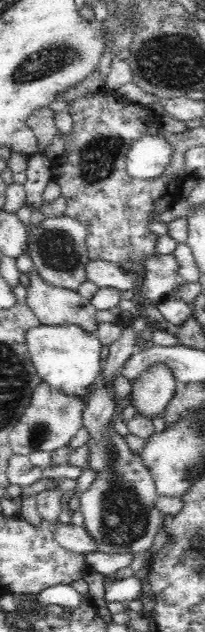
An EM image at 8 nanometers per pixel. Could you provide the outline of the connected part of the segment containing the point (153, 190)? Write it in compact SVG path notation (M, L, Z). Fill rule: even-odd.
M97 91L87 97L79 97L69 103L69 113L72 117L73 127L69 131L64 142L64 152L61 154L61 163L52 168L52 182L60 186L61 196L65 197L66 211L65 215L73 220L83 224L87 237L84 239L84 249L87 255L93 260L110 261L117 265L122 271L134 275L135 287L133 292L133 303L135 303L136 313L143 315L144 319L151 321L157 329L168 331L176 335L177 327L170 324L163 314L158 310L157 301L145 300L141 287L145 283L145 259L157 253L156 235L149 233L149 215L153 211L165 211L167 205L173 205L173 199L177 201L185 195L182 190L182 184L185 184L187 175L183 171L165 171L163 172L163 185L155 185L157 179L139 180L131 177L126 170L126 157L131 145L141 139L143 135L158 135L162 133L160 119L153 110L142 107L139 104L119 105L115 93L109 91Z

